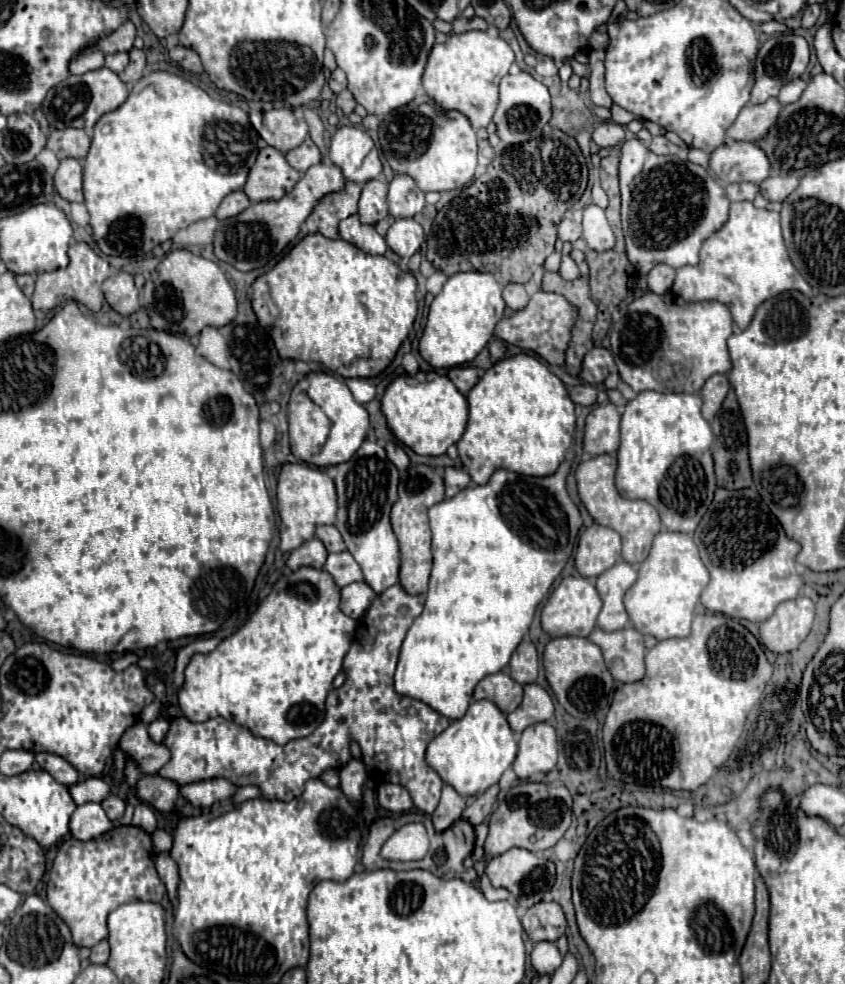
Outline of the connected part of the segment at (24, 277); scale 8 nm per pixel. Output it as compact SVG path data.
M21 274L21 276L17 276L17 284L19 284L19 288L23 290L23 294L25 296L33 296L33 286L35 286L35 276L31 276L31 274Z

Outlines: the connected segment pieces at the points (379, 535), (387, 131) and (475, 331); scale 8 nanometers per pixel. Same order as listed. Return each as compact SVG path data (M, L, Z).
M365 440L357 454L337 466L335 488L337 488L337 530L341 532L347 550L353 554L363 570L365 582L381 594L399 580L399 544L391 530L389 512L397 502L399 472L395 464L387 458L381 444Z
M409 102L407 106L401 106L399 110L393 110L391 114L385 114L379 124L379 144L385 160L393 168L395 174L411 176L417 186L423 192L445 192L463 188L467 182L473 180L475 168L477 168L477 136L471 128L471 122L461 112L447 112L433 104L419 104Z
M457 272L429 306L427 324L419 340L419 354L435 368L453 368L471 362L491 340L495 324L501 320L505 302L501 298L501 284L487 272Z

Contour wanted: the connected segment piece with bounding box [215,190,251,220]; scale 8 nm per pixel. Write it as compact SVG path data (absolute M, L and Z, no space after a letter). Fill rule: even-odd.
M235 190L231 194L227 194L227 198L223 198L219 210L217 210L217 218L219 220L225 220L225 218L231 218L235 214L241 214L247 206L251 204L251 200L247 198L247 194L243 190Z

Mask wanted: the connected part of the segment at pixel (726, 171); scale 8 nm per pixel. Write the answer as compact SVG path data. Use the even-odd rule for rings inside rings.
M727 142L709 154L709 170L723 184L761 184L769 176L769 160L753 142Z

